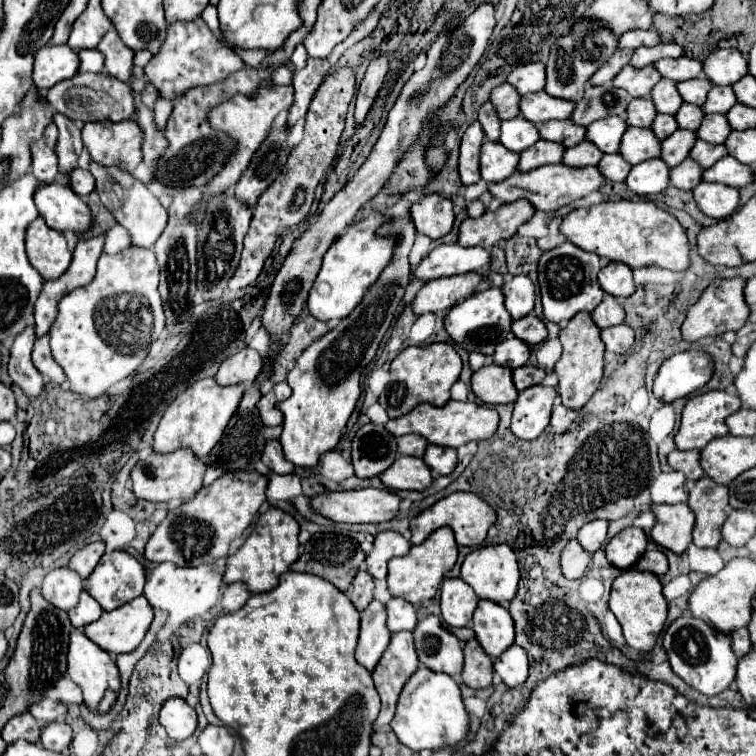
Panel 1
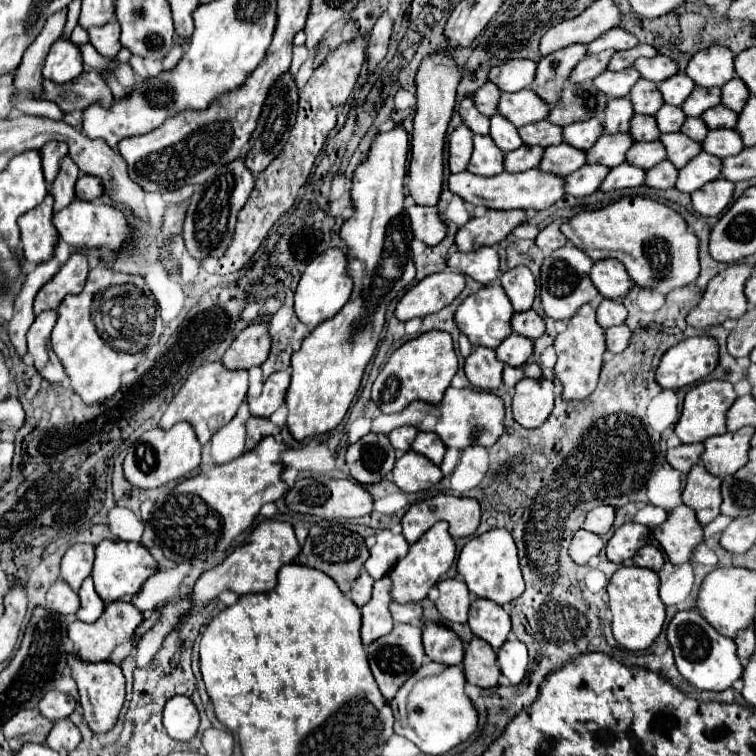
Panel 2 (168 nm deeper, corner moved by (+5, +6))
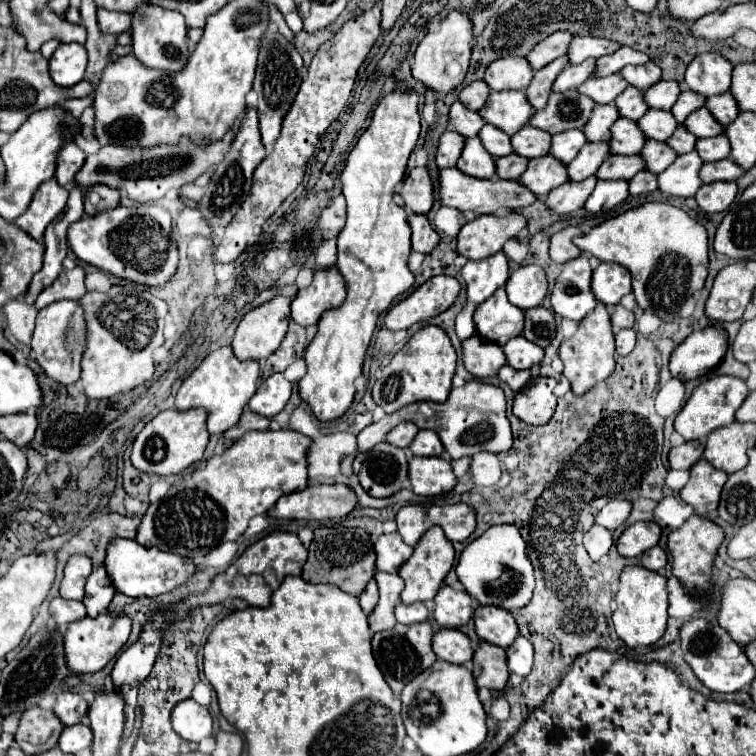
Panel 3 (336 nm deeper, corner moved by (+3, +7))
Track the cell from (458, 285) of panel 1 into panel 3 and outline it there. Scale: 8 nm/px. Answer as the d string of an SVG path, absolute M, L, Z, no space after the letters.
M435 276L427 280L423 286L419 286L411 296L407 296L397 306L393 306L387 312L383 326L397 332L413 326L415 322L433 318L445 312L455 302L459 290L461 290L461 284L457 282L457 278Z

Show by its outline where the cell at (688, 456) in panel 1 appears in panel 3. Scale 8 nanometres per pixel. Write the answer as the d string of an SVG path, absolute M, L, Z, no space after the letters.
M683 442L681 446L673 446L669 452L669 464L675 470L689 470L701 456L705 444L703 442Z

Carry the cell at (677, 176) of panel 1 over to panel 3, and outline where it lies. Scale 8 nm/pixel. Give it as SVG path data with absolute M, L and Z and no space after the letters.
M637 172L631 180L629 180L629 194L631 196L641 196L641 194L647 194L647 192L653 192L657 188L657 176L651 172Z

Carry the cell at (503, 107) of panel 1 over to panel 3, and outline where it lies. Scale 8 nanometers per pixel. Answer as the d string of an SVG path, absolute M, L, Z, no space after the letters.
M479 80L479 82L465 86L459 92L459 102L463 102L469 110L479 110L485 104L487 96L489 96L489 86L483 80Z

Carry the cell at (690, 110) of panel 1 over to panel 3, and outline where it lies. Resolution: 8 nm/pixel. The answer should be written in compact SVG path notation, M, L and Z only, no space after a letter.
M649 110L643 118L637 120L637 124L639 130L645 134L645 138L659 142L665 142L667 136L671 136L671 132L675 132L677 128L677 120L673 118L671 112L665 110Z

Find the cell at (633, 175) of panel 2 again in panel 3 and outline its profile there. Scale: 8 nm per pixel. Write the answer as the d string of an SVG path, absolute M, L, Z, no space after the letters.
M599 180L593 194L585 202L585 210L589 214L599 214L613 210L629 196L629 186L625 180Z

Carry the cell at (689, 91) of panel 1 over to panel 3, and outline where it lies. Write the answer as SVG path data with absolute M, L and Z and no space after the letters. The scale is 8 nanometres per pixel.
M661 80L661 82L657 82L655 86L651 86L649 90L645 90L645 96L643 96L643 98L645 98L645 102L647 102L649 108L669 110L669 108L675 104L679 92L681 92L679 84Z

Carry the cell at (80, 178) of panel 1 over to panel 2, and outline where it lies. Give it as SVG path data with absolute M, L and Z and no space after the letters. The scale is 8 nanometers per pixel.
M81 175L77 179L77 185L75 185L75 195L83 201L93 201L97 199L99 195L103 193L103 185L97 177L93 175Z

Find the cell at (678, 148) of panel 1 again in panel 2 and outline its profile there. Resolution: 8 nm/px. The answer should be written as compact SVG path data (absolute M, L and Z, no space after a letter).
M639 141L627 153L627 161L641 169L651 169L653 165L659 165L663 159L665 147L661 145L661 141Z

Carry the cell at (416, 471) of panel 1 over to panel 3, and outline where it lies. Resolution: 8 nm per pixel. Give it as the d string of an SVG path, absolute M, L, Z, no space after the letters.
M419 458L409 460L409 480L413 492L419 496L439 496L455 488L457 478L453 468L443 458Z

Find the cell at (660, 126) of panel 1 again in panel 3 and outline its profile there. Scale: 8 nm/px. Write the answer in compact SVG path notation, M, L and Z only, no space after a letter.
M619 118L611 126L611 140L609 140L609 152L619 154L619 156L631 156L639 154L645 144L643 132L637 128L637 122Z

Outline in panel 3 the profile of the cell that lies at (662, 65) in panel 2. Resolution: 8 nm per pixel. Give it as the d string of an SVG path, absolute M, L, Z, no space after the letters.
M647 62L645 66L627 66L619 72L631 86L639 88L639 90L647 90L649 86L657 84L661 80L661 70L657 64Z

